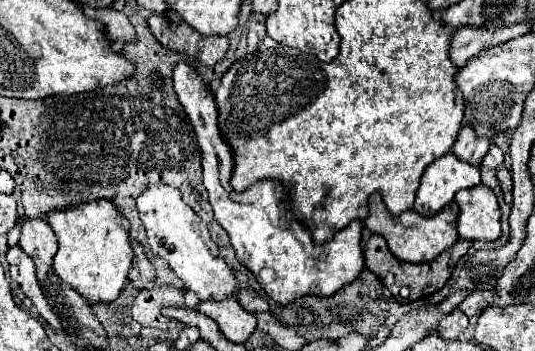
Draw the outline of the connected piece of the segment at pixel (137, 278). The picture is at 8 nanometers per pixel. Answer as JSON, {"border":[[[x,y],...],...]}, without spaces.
{"border":[[[132,242],[132,246],[134,246],[134,266],[130,268],[128,280],[138,290],[144,290],[146,286],[150,286],[154,282],[154,266],[148,262],[144,248],[138,242]]]}

